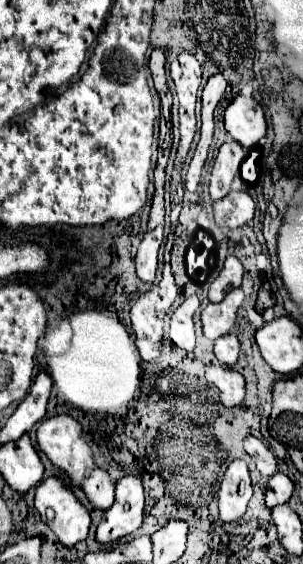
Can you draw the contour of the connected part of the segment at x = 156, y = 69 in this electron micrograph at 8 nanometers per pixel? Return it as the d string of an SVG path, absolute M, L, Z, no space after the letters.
M158 47L152 51L150 55L150 71L154 77L154 87L158 93L166 93L168 85L166 85L166 71L164 71L164 63L166 63L166 53Z

